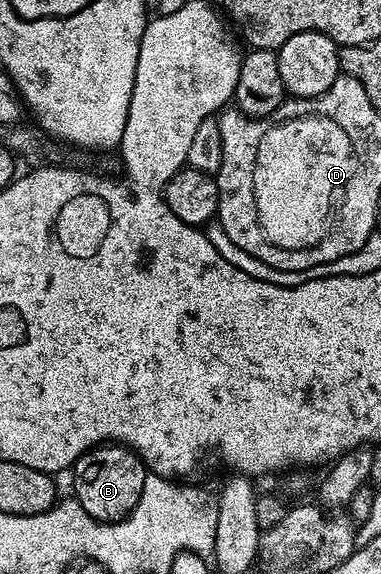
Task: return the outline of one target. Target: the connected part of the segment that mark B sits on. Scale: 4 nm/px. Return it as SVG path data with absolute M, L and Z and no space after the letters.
M105 442L82 453L70 469L74 499L96 520L123 520L134 510L149 473L143 460L131 448Z

